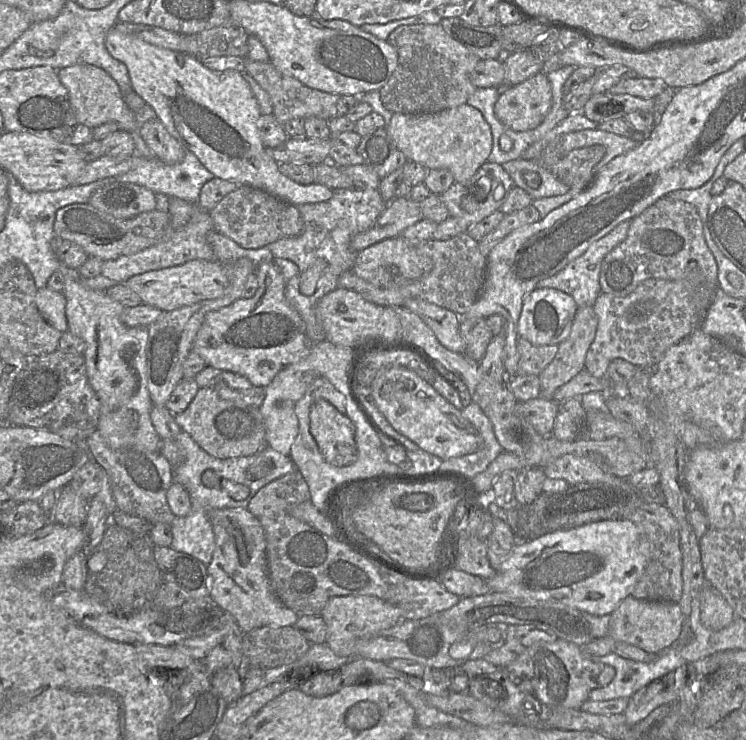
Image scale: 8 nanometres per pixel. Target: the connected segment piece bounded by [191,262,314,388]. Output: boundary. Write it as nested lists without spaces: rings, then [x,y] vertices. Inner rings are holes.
[[[263,262],[255,269],[258,289],[248,299],[239,298],[230,305],[207,313],[195,337],[191,351],[220,371],[230,371],[246,377],[252,385],[265,388],[284,367],[304,358],[312,345],[305,332],[305,323],[300,314],[285,298],[286,282],[273,262]]]

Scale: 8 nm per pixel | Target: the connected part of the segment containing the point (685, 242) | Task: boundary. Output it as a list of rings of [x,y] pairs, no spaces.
[[[664,196],[630,220],[627,237],[603,259],[599,282],[601,292],[624,297],[633,292],[643,281],[654,278],[663,280],[687,279],[712,290],[718,290],[718,268],[703,235],[703,222],[697,209],[690,203]]]

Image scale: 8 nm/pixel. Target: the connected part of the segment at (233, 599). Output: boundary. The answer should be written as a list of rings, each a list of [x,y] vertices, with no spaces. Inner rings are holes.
[[[247,508],[213,509],[208,512],[215,535],[215,550],[207,566],[210,597],[245,633],[263,626],[294,626],[299,616],[285,606],[271,589],[266,538],[260,521]]]

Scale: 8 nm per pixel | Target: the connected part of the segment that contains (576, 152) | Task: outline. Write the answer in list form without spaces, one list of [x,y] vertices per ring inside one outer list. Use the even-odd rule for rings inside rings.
[[[602,145],[574,149],[550,166],[550,173],[570,189],[585,189],[595,177],[594,168],[605,155]]]

